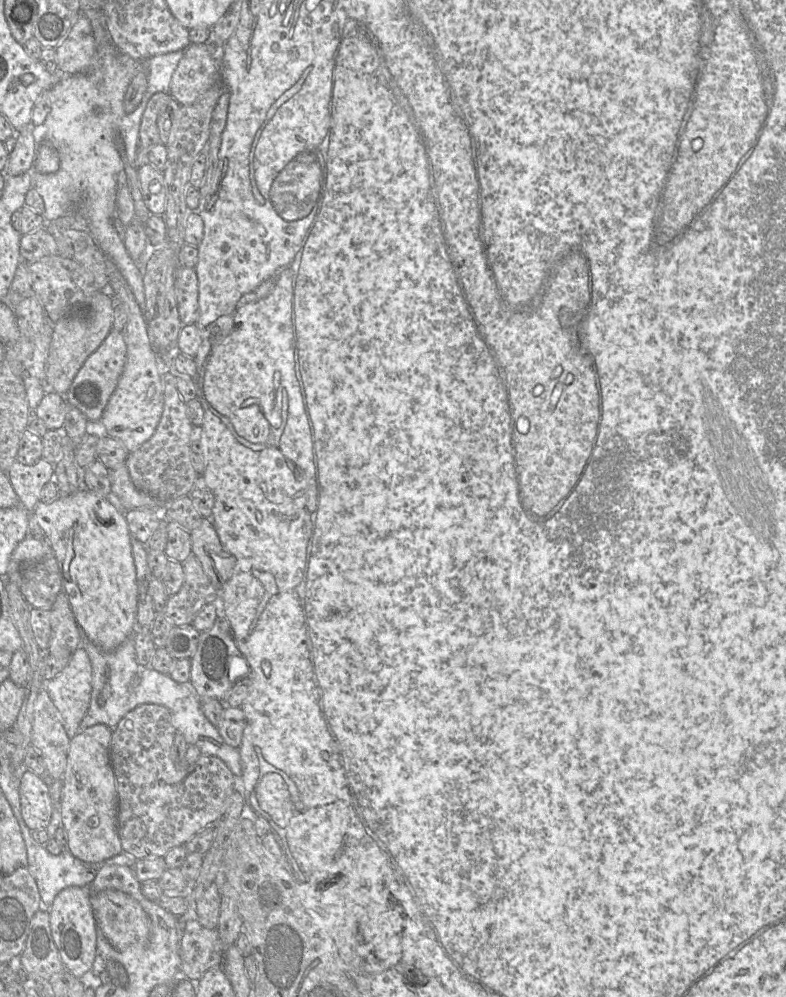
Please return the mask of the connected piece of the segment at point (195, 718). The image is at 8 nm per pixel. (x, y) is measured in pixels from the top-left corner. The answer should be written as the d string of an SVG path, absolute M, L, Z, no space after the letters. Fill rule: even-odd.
M82 635L81 646L85 649L92 665L92 693L89 708L80 723L80 730L97 724L104 724L114 729L121 719L130 711L142 704L158 704L166 707L172 717L177 733L184 736L187 743L196 745L204 756L216 756L226 763L235 776L241 776L242 766L239 748L228 745L217 727L205 717L199 702L199 696L191 684L180 684L169 675L162 674L150 666L140 667L136 661L133 635L111 652L102 651L96 644ZM106 671L109 677L106 677ZM108 683L112 695L104 706L98 704L98 698Z

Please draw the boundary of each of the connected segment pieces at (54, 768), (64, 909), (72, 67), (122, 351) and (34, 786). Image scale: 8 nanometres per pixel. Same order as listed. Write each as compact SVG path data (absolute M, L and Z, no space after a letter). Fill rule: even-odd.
M42 688L34 705L31 745L41 754L47 773L54 779L64 775L70 741L57 708Z
M77 886L64 888L55 896L48 913L51 935L65 969L79 979L91 974L96 953L97 922L91 906L90 889Z
M80 13L55 53L58 69L64 74L86 73L94 64L96 42L91 23L84 14Z
M111 330L102 344L84 362L65 394L67 404L79 409L89 421L101 421L103 411L123 373L127 347L122 332Z
M26 770L20 779L21 815L31 830L46 829L52 815L52 800L48 787L32 771Z

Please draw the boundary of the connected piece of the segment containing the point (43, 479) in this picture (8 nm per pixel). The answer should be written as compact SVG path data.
M44 458L35 464L24 465L16 460L8 471L8 477L12 484L20 504L31 512L40 501L43 487L54 480L54 465Z

